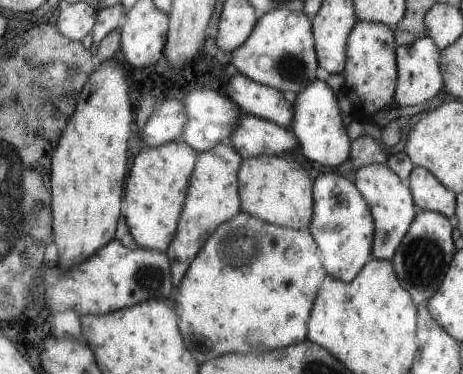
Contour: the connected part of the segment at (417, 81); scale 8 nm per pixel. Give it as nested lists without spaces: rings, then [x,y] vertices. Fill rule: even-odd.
[[[429,35],[419,38],[409,46],[398,48],[398,86],[395,88],[394,102],[399,106],[425,105],[445,86],[442,74],[441,49]]]

